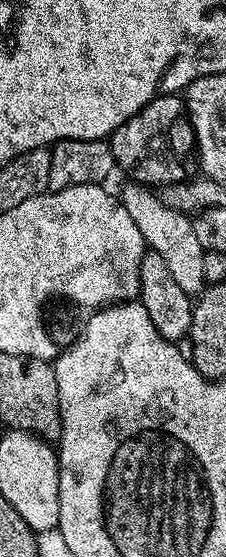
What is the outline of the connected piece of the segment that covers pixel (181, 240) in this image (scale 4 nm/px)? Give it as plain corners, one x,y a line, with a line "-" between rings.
136,182
126,183
126,188
119,192
121,205
135,218
135,226
139,226
139,234
143,234
148,251
157,252
166,259
176,284
189,297
196,297
205,291
207,281
203,272
203,258
206,250
199,246
199,237
195,235
195,226
186,213
171,210
161,201
160,195
152,187

